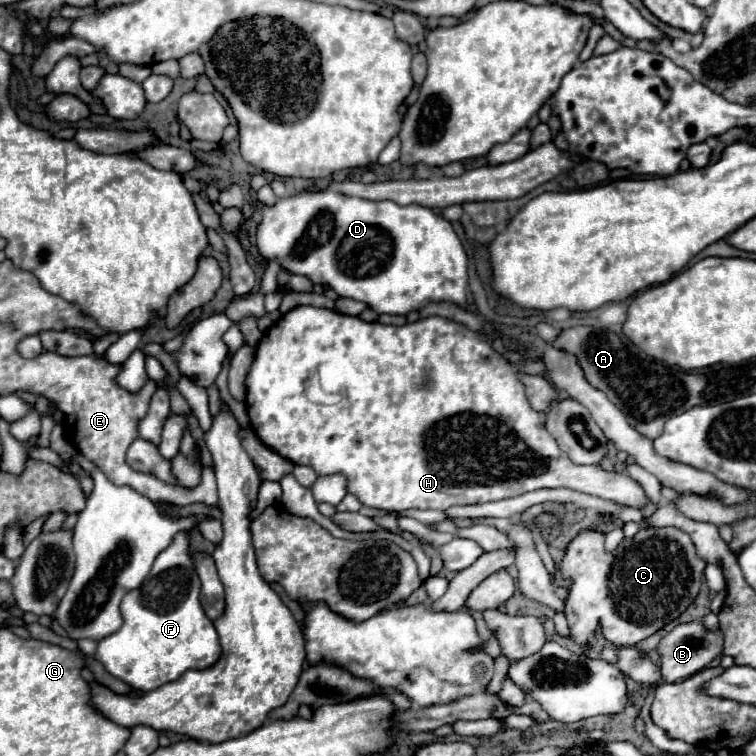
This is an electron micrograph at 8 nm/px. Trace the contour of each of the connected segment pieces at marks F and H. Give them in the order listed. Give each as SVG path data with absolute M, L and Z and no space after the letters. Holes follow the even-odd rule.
M179 532L173 542L159 552L149 576L143 580L141 588L129 590L121 602L123 626L97 642L95 658L105 666L109 674L123 680L125 684L139 688L143 692L155 690L167 682L177 680L187 670L205 670L211 668L221 656L221 644L213 622L207 618L199 602L201 582L195 570L195 560L189 552L189 532Z
M297 306L297 308L293 308L291 312L287 312L281 320L277 320L277 322L263 334L263 338L261 338L261 342L259 342L259 346L257 346L257 352L255 352L255 362L253 362L253 366L251 366L251 370L249 370L249 376L247 376L247 400L245 400L245 406L247 406L249 420L251 420L251 428L255 430L257 438L259 438L265 446L269 446L271 450L275 450L275 452L281 454L283 458L291 460L293 464L299 464L299 466L311 466L311 468L317 472L317 476L329 476L329 474L339 474L339 472L343 472L343 476L347 478L347 490L349 490L353 496L357 496L361 504L371 506L371 508L397 510L397 512L401 512L401 510L409 510L409 508L419 508L419 510L447 510L449 506L457 506L457 504L467 506L467 504L477 504L477 502L491 502L491 500L513 498L513 496L521 496L521 494L525 494L525 492L537 490L537 488L571 488L571 490L585 492L585 494L591 494L591 496L599 496L599 498L603 498L603 500L611 500L611 502L617 502L617 504L621 504L621 506L631 506L631 508L645 508L645 506L649 504L649 496L645 494L643 486L641 486L639 482L635 482L629 474L607 472L607 470L603 470L599 464L575 466L575 464L567 458L567 454L563 454L563 452L559 450L555 438L551 438L551 434L547 434L547 430L545 430L545 422L543 422L543 414L541 414L541 412L535 412L535 410L529 406L527 396L525 396L525 386L521 384L521 380L519 380L519 376L517 376L517 370L515 370L507 360L503 360L501 354L497 354L497 352L493 350L493 346L489 344L489 340L487 340L481 332L473 332L473 330L469 330L467 326L463 326L463 324L459 324L459 322L453 322L453 320L449 320L449 318L431 316L431 318L427 318L427 320L419 320L419 322L415 322L415 324L385 326L385 324L379 324L379 322L365 322L365 320L361 320L361 318L357 318L357 316L345 316L345 314L339 314L339 312L335 312L335 310L327 310L327 308L317 308L317 306ZM315 370L317 370L317 378L319 378L321 390L327 392L327 394L337 394L337 396L339 396L339 400L337 400L335 404L319 404L319 402L313 402L313 400L309 398L309 394L307 394L307 392L309 392L309 378L315 376Z

